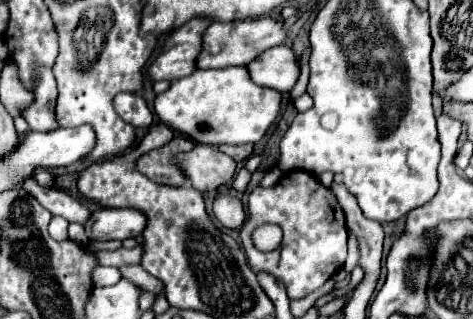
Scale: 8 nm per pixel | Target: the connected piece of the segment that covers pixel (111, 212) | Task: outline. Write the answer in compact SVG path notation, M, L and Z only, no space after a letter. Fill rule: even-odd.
M100 209L100 215L94 215L86 223L86 233L90 239L124 241L128 237L138 237L146 229L146 215L138 209Z

